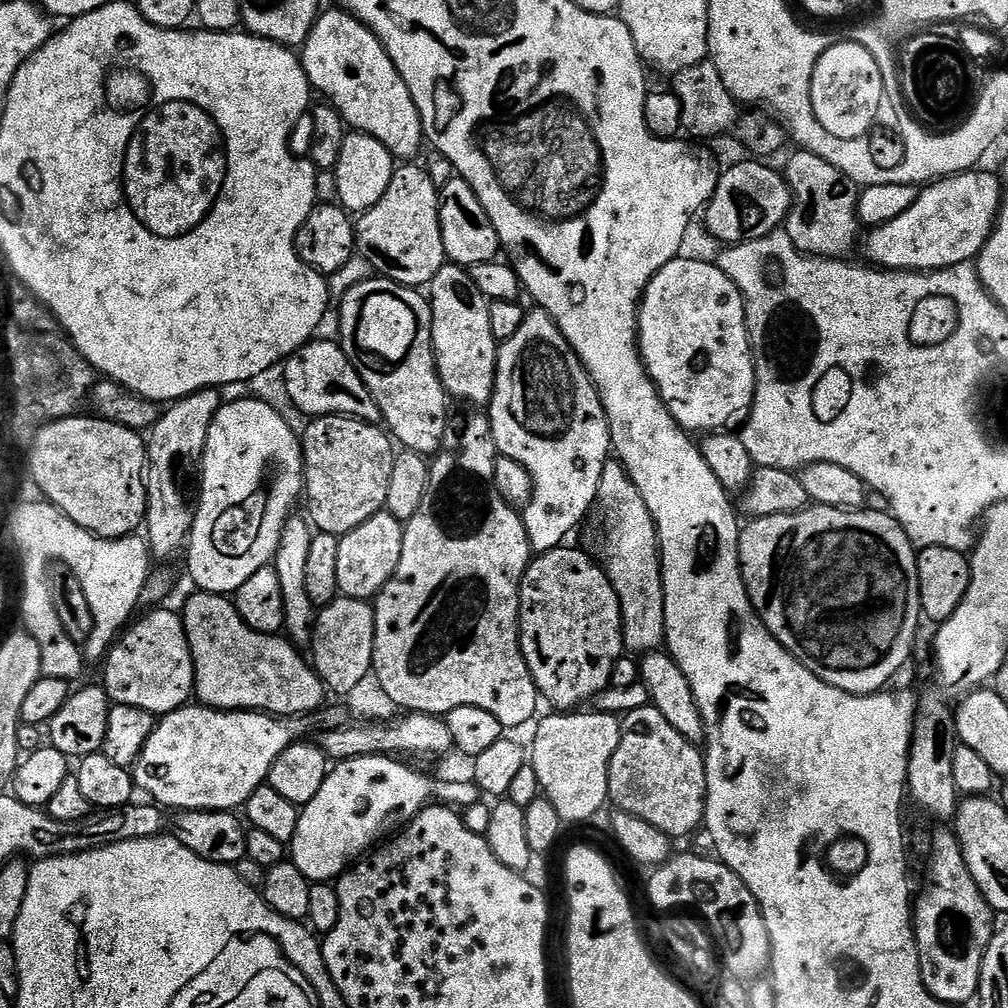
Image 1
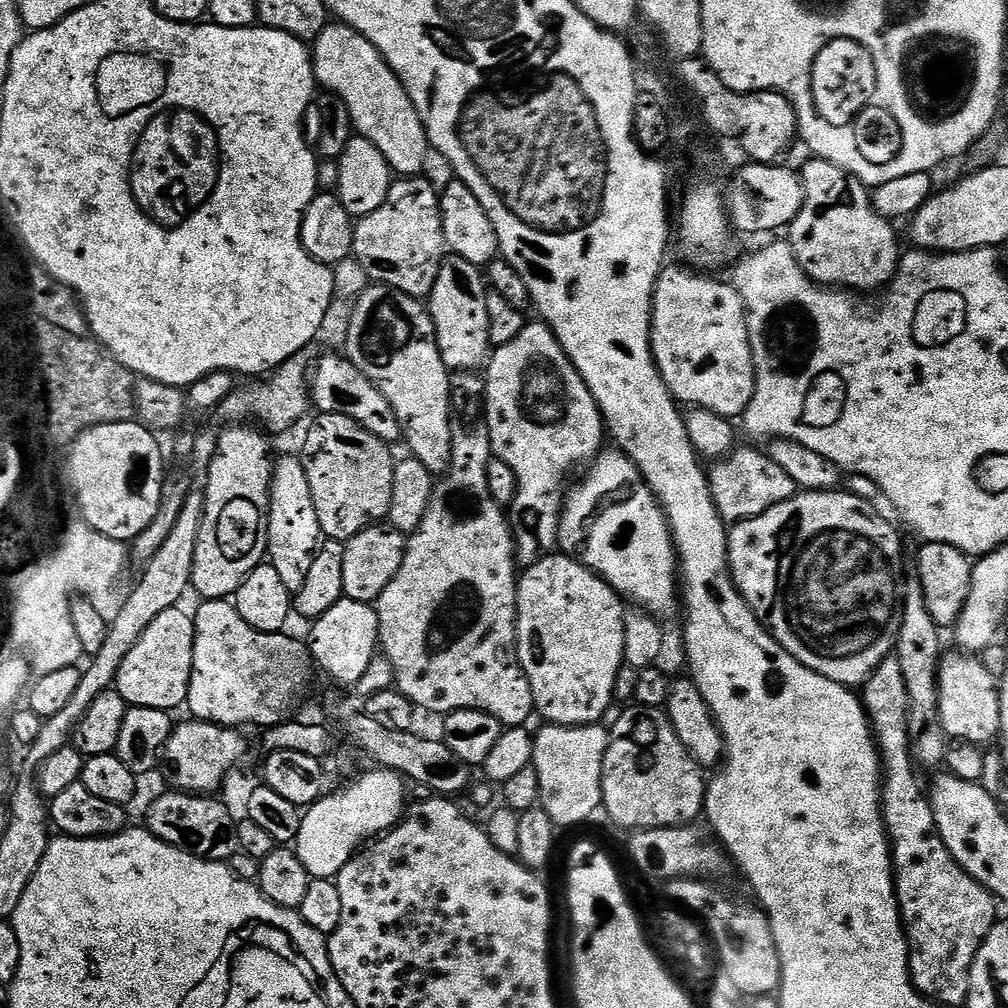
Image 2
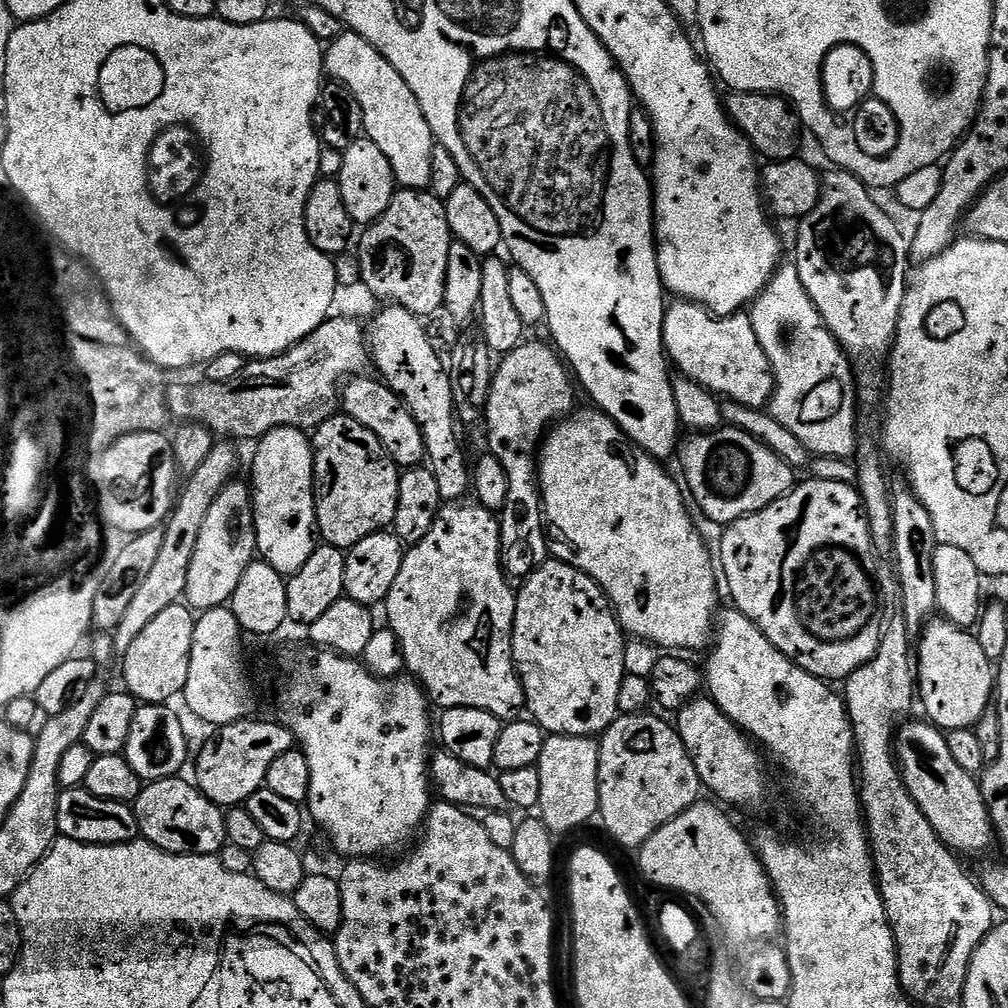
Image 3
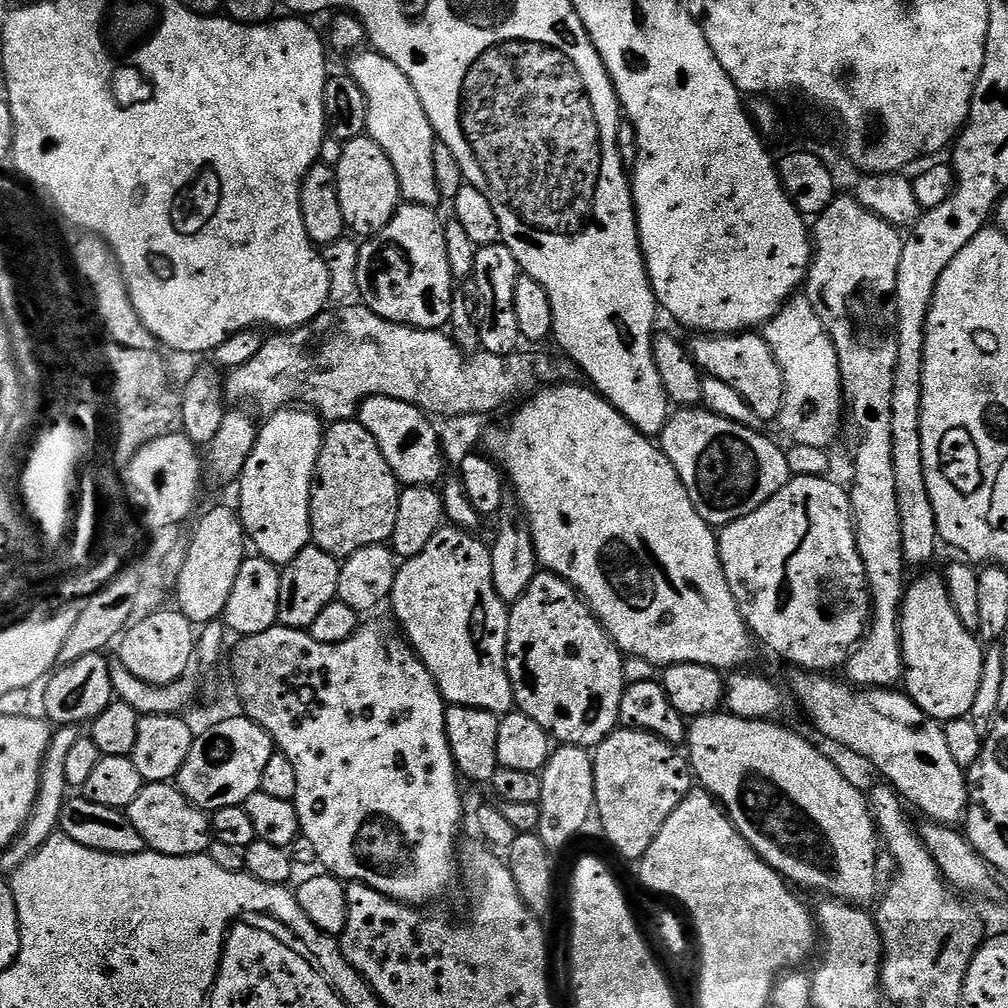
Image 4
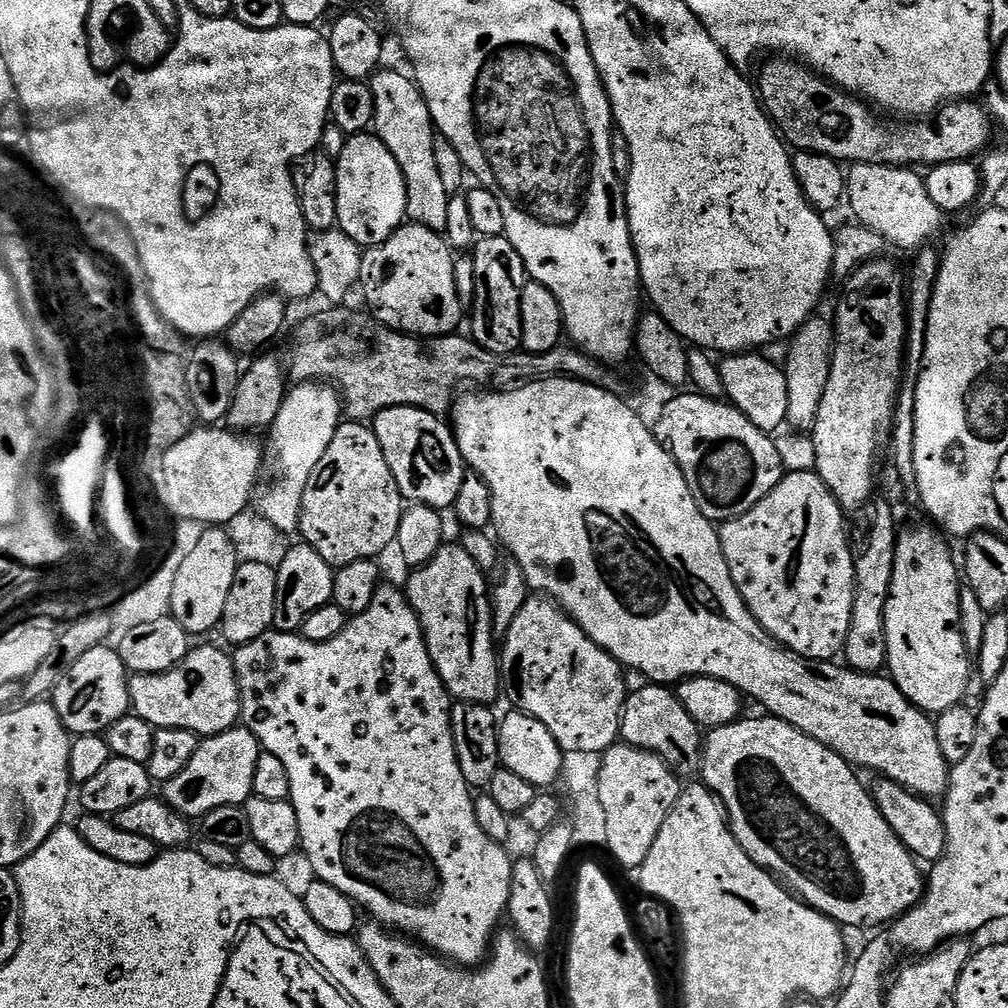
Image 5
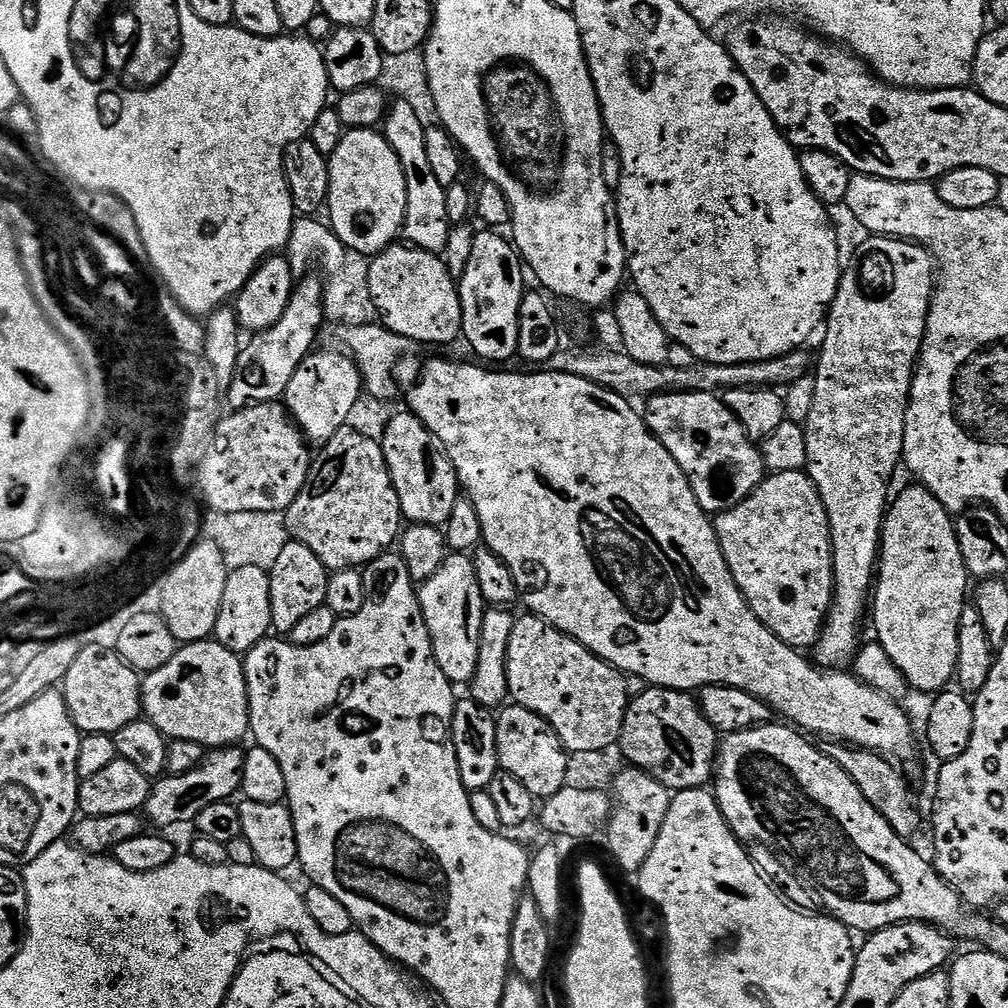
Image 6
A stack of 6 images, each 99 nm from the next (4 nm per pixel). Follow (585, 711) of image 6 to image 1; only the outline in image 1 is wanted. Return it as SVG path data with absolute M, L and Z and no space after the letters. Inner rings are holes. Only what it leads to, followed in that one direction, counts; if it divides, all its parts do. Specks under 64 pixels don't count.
M561 546L549 552L539 553L524 571L524 577L520 579L520 649L524 655L526 666L536 683L537 693L544 696L553 704L556 710L576 710L593 699L596 693L604 691L610 685L610 674L614 670L614 662L625 651L623 640L622 614L619 610L618 594L615 593L614 586L608 580L608 575L604 568L595 560L591 560L584 552L579 552L576 548Z

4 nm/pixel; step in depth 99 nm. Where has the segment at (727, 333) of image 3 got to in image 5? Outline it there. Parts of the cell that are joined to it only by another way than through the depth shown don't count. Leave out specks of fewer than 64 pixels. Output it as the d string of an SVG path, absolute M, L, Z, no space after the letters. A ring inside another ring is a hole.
M749 350L743 354L725 355L719 361L720 377L724 383L723 395L739 412L746 414L746 418L750 418L750 422L754 422L758 430L776 434L785 427L788 419L790 390L786 390L786 374L783 367L760 355L764 354Z

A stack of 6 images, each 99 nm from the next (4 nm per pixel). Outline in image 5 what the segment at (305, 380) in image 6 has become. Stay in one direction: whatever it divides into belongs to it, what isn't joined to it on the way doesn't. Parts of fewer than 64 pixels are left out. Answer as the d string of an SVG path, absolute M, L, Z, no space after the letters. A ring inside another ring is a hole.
M300 382L292 387L287 389L282 402L282 410L278 410L278 418L272 423L267 433L269 436L268 448L266 444L266 476L269 476L272 481L265 488L263 485L259 489L254 500L255 507L260 515L266 518L266 522L270 522L279 532L285 534L295 533L299 529L300 507L302 506L302 494L306 490L306 482L314 466L322 462L322 454L326 454L330 442L334 442L334 434L342 423L342 397L335 388L324 382Z

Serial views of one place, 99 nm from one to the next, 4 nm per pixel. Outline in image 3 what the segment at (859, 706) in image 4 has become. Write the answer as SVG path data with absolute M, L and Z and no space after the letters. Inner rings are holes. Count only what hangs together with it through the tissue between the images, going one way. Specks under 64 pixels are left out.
M905 723L894 740L894 751L906 790L910 790L910 798L918 802L922 814L926 814L943 844L960 854L984 852L991 844L993 847L994 833L977 777L966 774L966 770L954 763L954 757L946 747L945 733L931 723L923 723Z

